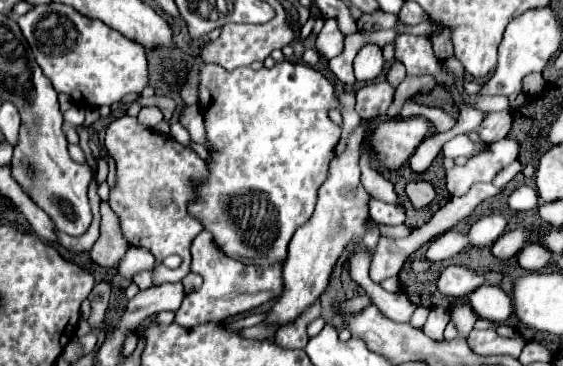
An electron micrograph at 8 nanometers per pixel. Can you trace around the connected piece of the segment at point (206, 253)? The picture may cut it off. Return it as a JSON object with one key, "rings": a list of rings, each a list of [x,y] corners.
{"rings":[[[201,231],[191,247],[193,263],[191,271],[199,273],[203,277],[203,287],[191,295],[185,295],[183,305],[175,313],[175,321],[181,327],[197,327],[205,321],[223,321],[227,317],[233,317],[237,313],[245,313],[249,309],[255,309],[267,301],[273,301],[283,291],[283,279],[281,279],[281,263],[275,263],[271,267],[261,265],[243,265],[241,261],[225,255],[217,243],[213,243],[213,235],[209,231]]]}

